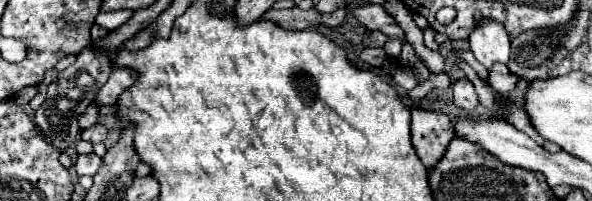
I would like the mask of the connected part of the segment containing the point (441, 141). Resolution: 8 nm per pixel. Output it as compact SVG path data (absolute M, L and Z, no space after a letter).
M411 107L411 141L427 169L437 165L453 137L455 127L445 113Z

